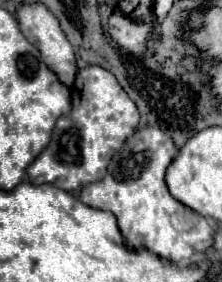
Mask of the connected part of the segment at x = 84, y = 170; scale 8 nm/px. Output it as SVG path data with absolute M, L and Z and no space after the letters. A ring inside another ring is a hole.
M87 66L77 72L71 86L71 102L73 108L57 120L49 146L27 168L33 184L47 182L61 190L75 192L91 182L103 180L107 164L139 126L141 116L135 102L131 102L115 76L101 66Z

